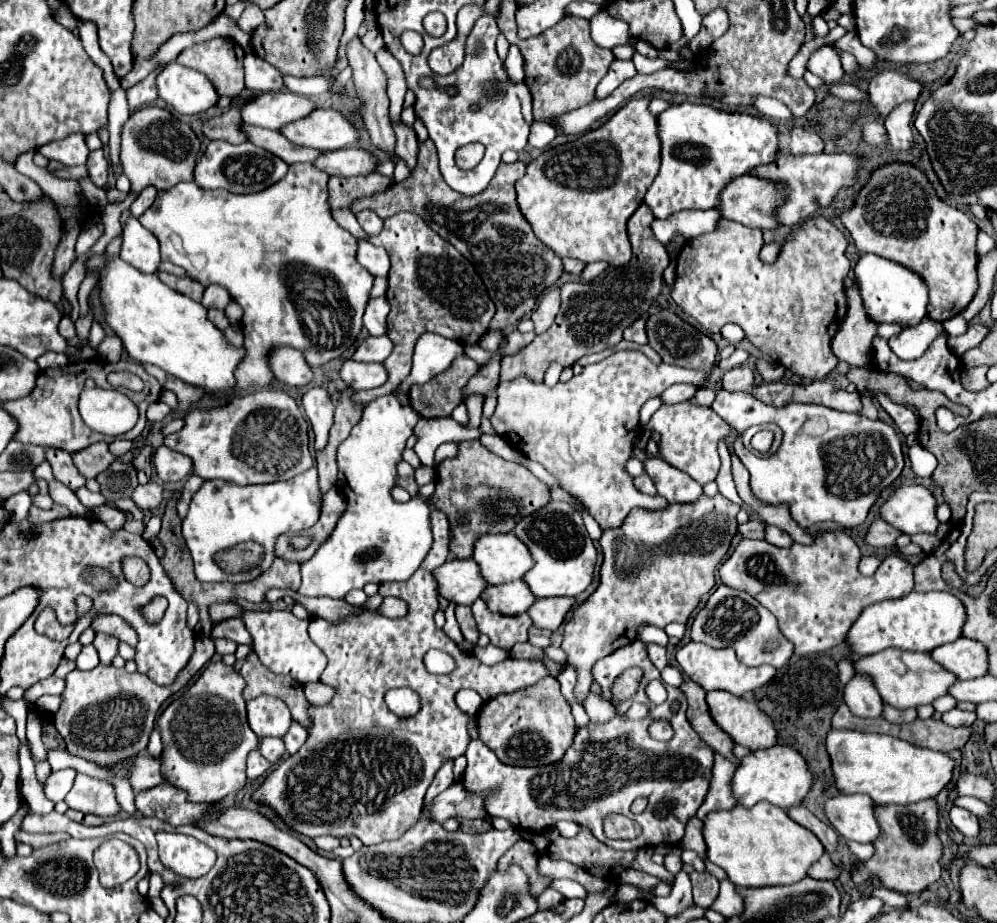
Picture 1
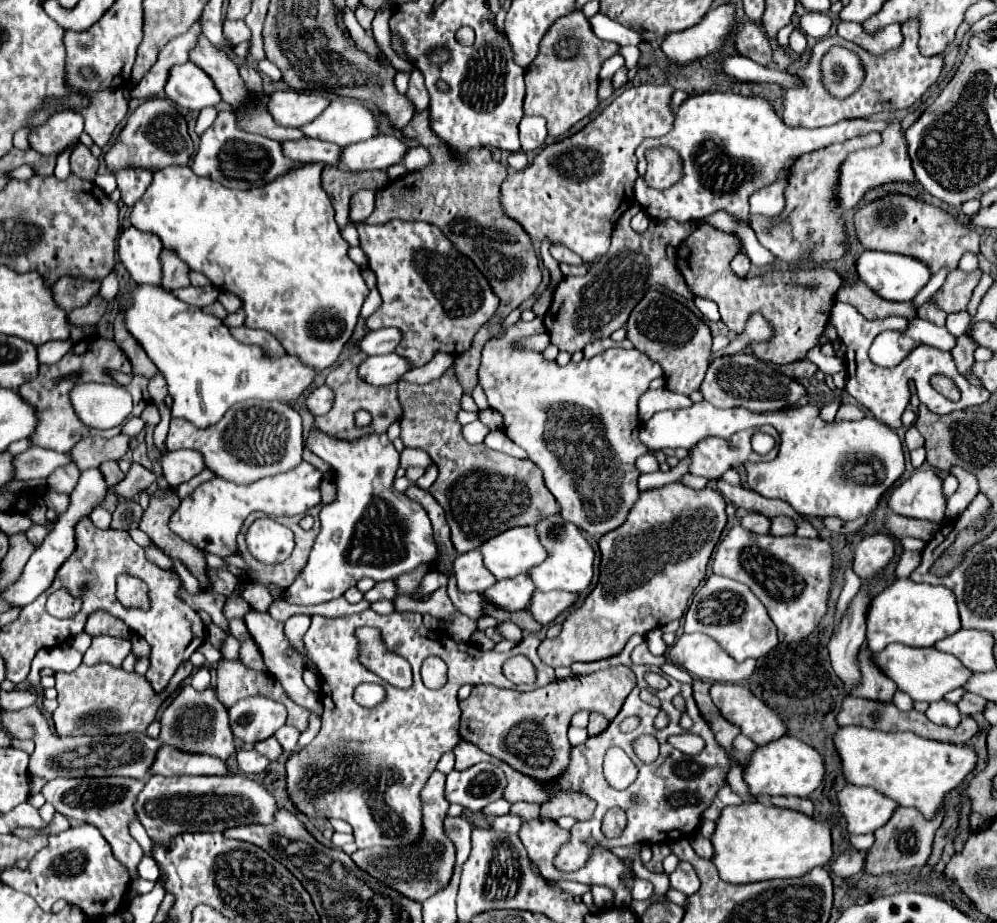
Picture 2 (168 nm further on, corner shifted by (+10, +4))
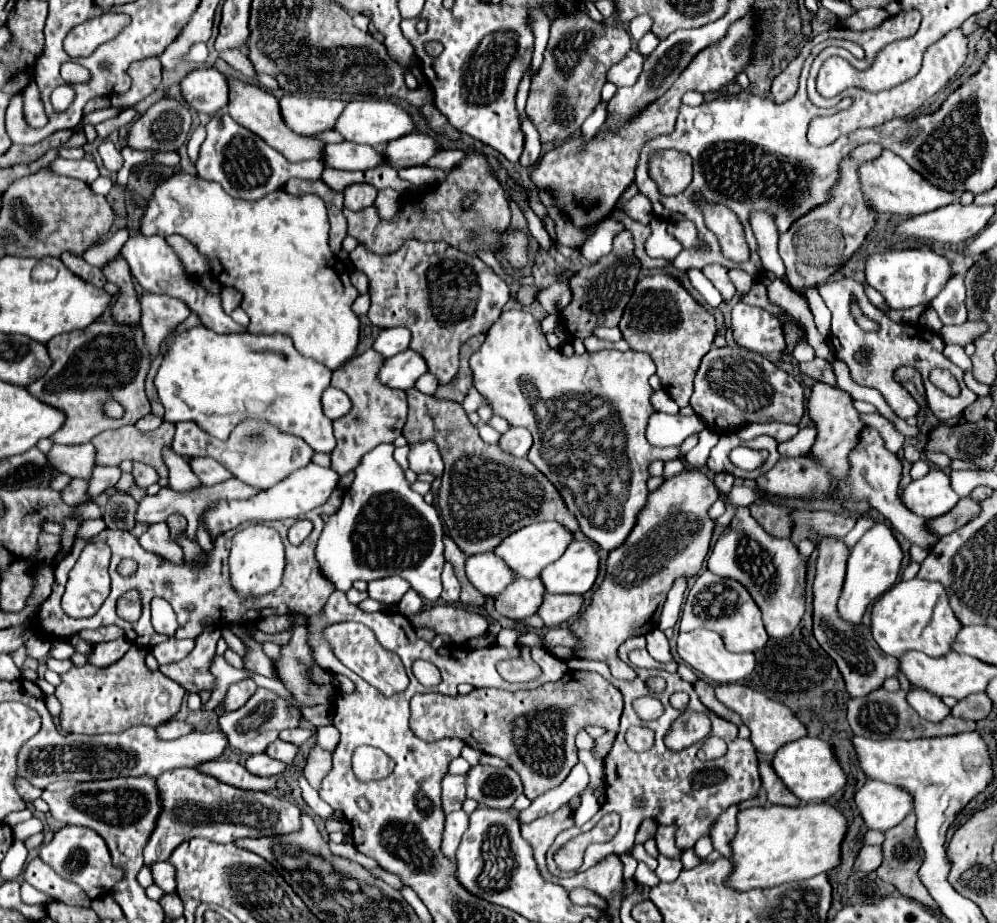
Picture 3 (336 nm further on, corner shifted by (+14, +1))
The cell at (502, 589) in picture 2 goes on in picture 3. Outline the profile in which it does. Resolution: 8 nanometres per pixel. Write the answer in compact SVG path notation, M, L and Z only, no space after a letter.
M516 578L504 592L500 592L496 600L496 610L512 620L522 620L538 612L544 596L544 586L540 578L526 580Z

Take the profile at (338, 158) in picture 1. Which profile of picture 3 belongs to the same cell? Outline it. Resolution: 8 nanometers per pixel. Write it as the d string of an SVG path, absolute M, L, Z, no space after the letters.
M408 134L390 142L384 150L384 156L392 166L420 166L426 164L440 150L438 138L432 134Z

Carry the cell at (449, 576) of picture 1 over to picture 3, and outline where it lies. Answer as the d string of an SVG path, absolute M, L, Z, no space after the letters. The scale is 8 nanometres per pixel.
M494 552L470 556L466 560L466 574L472 586L484 596L500 594L516 578L510 566L506 566L506 562L502 562Z

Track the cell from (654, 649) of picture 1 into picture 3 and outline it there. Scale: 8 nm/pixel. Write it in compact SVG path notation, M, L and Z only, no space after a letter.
M634 650L634 652L630 654L630 660L632 660L632 664L638 666L638 668L664 668L664 670L672 670L672 672L674 672L674 666L676 666L676 664L660 664L660 662L656 662L656 660L648 654L648 650Z

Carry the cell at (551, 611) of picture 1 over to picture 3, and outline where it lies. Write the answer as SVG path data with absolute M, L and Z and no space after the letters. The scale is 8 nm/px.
M544 594L544 602L538 610L538 616L544 620L544 626L554 628L570 618L574 618L582 608L584 598L578 594Z

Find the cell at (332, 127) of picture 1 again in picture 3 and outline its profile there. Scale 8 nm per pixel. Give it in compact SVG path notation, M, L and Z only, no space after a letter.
M369 97L367 99L344 98L348 101L346 110L338 118L336 130L350 142L356 144L370 144L370 146L380 146L386 142L392 142L396 138L402 138L410 132L414 132L416 124L412 116L390 99L377 99Z

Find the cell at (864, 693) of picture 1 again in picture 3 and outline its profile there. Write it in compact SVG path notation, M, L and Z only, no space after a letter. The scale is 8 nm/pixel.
M874 524L868 532L864 532L864 536L856 542L856 546L852 548L850 558L848 558L846 582L844 582L842 598L838 602L838 612L844 620L854 622L854 624L862 622L866 606L894 586L894 582L900 574L902 556L904 554L900 550L900 544L896 542L888 524Z

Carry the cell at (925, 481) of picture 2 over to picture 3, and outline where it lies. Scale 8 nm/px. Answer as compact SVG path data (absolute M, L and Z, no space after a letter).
M932 468L924 478L914 480L902 492L904 504L918 516L938 518L958 504L960 496L950 486L950 476L940 468Z

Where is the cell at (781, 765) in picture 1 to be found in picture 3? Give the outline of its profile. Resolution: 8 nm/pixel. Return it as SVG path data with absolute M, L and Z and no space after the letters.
M800 738L794 742L788 742L786 746L782 746L774 760L772 766L776 770L776 774L782 778L782 782L802 800L802 802L824 802L830 796L834 796L836 792L840 792L846 786L846 772L842 770L834 750L830 748L828 742L820 740L820 738Z

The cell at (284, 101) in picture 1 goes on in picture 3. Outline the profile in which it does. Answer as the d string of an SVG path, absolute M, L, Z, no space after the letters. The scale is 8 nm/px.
M288 94L280 100L280 110L286 126L296 134L306 136L334 130L334 122L344 108L346 100L322 96L310 98L308 95Z

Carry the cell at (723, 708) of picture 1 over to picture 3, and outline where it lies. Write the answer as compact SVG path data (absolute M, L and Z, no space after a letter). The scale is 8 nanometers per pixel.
M718 684L716 686L716 696L718 696L718 700L722 704L726 704L730 710L734 710L734 712L738 712L742 716L742 722L752 732L750 742L754 744L756 752L760 752L760 754L774 756L776 750L780 746L784 746L786 742L798 740L798 738L808 734L806 726L802 726L798 716L788 706L784 706L782 702L766 698L762 692L756 692L750 686L744 686L744 684Z

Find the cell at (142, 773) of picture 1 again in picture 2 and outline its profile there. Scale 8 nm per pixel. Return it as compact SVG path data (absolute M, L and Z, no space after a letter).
M162 745L158 749L158 755L154 759L154 767L150 767L150 775L166 775L166 777L174 777L174 775L228 775L226 763L210 757L210 755L190 755L190 753L182 753L174 747Z

